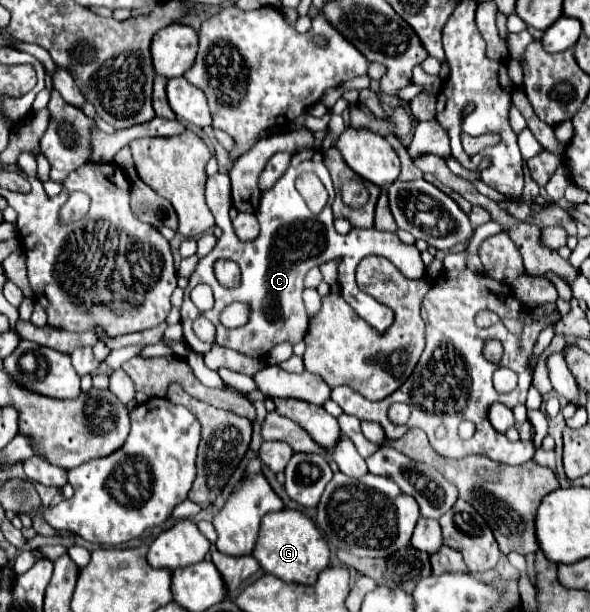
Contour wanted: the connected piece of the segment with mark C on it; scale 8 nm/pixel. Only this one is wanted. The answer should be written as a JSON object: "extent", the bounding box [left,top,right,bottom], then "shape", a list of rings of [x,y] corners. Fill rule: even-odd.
{"extent":[182,149,426,357],"shape":[[[304,149],[292,155],[292,163],[288,167],[288,171],[274,183],[272,189],[262,193],[262,201],[260,201],[260,209],[255,215],[260,225],[260,233],[254,241],[240,241],[236,237],[236,233],[232,231],[232,221],[230,221],[229,211],[232,206],[231,183],[228,173],[216,173],[208,177],[205,185],[206,203],[214,219],[216,219],[216,227],[222,229],[222,237],[218,239],[216,247],[200,259],[196,271],[190,275],[190,283],[184,289],[184,303],[182,303],[182,327],[184,327],[184,341],[190,345],[192,351],[204,355],[210,351],[210,343],[204,343],[196,337],[196,333],[192,333],[192,321],[196,317],[206,317],[208,321],[214,323],[216,327],[216,337],[214,343],[220,347],[228,347],[234,351],[240,351],[248,357],[266,357],[270,353],[270,349],[282,341],[290,341],[290,343],[298,343],[304,339],[306,329],[308,329],[308,317],[304,311],[304,303],[302,303],[302,281],[304,275],[314,267],[314,265],[322,265],[328,261],[338,259],[338,284],[341,289],[341,296],[346,299],[354,311],[368,321],[376,331],[386,331],[390,327],[390,323],[394,321],[394,313],[390,307],[378,303],[374,297],[368,299],[366,293],[358,291],[356,283],[356,268],[358,263],[368,257],[368,255],[382,255],[386,257],[390,263],[394,263],[394,267],[398,271],[402,271],[404,277],[408,279],[420,279],[426,273],[426,265],[420,259],[420,251],[416,249],[416,245],[406,245],[398,239],[396,233],[386,233],[386,231],[376,231],[374,228],[359,229],[352,228],[346,235],[336,233],[334,223],[332,223],[332,199],[334,199],[334,189],[332,189],[332,181],[330,181],[330,173],[322,161],[322,153],[316,149]],[[304,171],[314,171],[318,173],[320,181],[324,181],[324,187],[328,187],[330,193],[330,201],[328,205],[320,211],[320,215],[314,215],[304,199],[300,197],[300,193],[294,189],[294,181],[300,173]],[[218,259],[234,259],[240,265],[242,271],[242,281],[238,289],[226,289],[224,285],[218,283],[218,279],[212,275],[212,265]],[[206,283],[212,287],[214,291],[214,307],[210,311],[200,311],[194,307],[192,299],[190,299],[190,291],[200,285]],[[234,301],[242,301],[248,303],[252,307],[252,315],[250,321],[244,327],[238,329],[224,329],[220,325],[220,313],[226,305],[234,303]]]}

